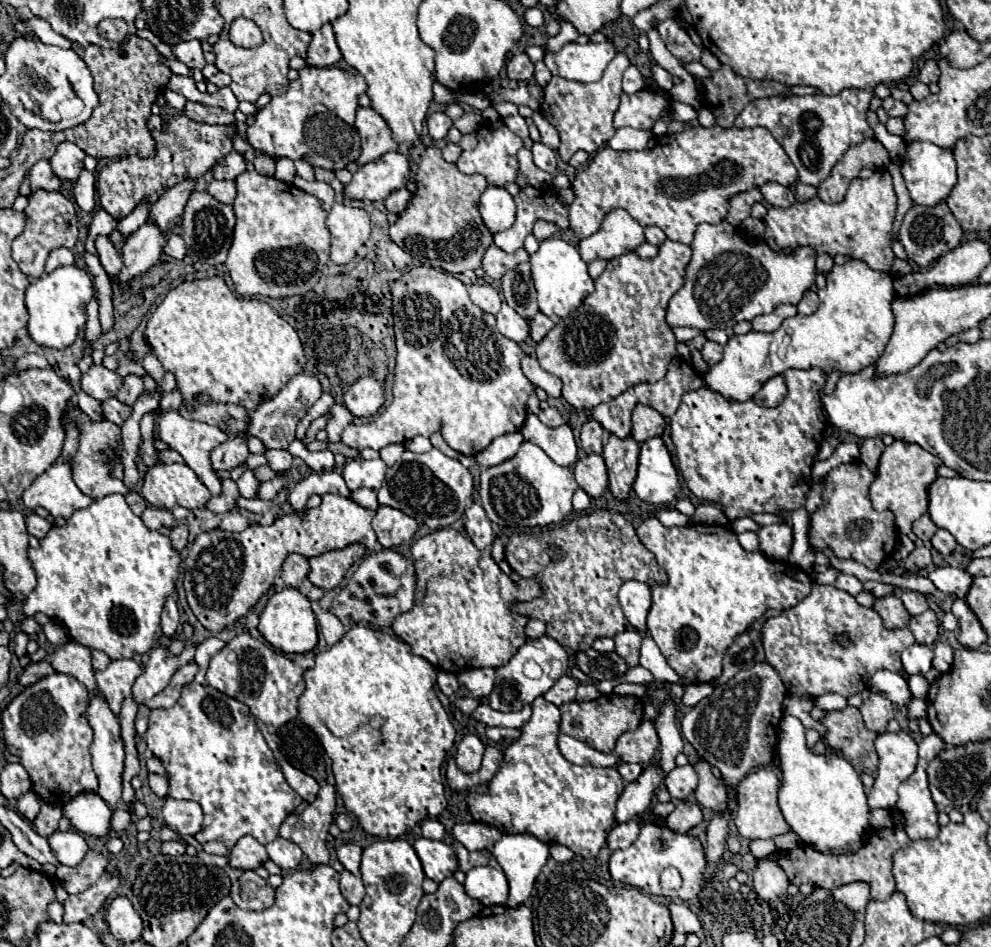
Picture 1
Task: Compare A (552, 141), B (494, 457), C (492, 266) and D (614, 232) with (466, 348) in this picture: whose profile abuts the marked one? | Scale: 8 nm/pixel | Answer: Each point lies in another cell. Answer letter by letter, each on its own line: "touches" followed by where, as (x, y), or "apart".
A: apart
B: touches (495, 438)
C: apart
D: apart

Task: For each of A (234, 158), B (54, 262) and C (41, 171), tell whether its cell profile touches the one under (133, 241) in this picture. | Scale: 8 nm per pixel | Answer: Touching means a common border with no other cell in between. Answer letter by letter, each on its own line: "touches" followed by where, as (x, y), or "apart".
A: apart
B: apart
C: apart

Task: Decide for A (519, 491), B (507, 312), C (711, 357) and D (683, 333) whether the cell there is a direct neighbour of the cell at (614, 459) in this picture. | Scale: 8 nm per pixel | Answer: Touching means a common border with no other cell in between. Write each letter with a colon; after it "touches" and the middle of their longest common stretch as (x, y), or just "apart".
A: apart
B: apart
C: apart
D: apart

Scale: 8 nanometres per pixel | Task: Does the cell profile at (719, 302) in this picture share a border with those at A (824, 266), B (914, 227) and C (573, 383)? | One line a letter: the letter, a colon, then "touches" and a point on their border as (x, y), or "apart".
A: touches (814, 265)
B: apart
C: touches (679, 289)

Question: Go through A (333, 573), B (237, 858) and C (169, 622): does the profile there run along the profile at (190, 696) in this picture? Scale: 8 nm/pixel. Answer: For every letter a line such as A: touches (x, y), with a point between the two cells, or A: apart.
A: apart
B: touches (252, 837)
C: apart

